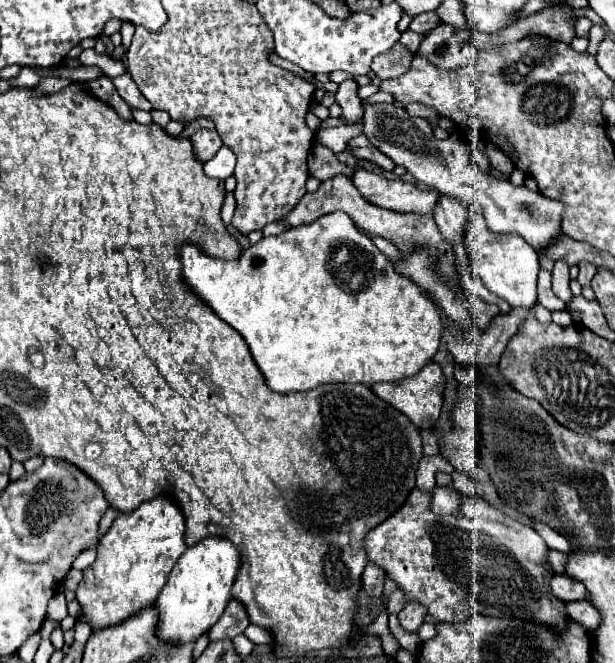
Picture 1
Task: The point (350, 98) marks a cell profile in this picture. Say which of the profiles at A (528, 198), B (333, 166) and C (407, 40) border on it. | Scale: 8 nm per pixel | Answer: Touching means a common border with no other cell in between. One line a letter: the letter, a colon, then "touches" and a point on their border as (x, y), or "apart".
A: touches (362, 115)
B: apart
C: apart

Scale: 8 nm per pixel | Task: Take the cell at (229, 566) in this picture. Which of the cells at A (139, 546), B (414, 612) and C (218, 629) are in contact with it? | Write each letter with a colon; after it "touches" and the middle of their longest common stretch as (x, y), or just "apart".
A: touches (168, 575)
B: apart
C: touches (221, 616)

